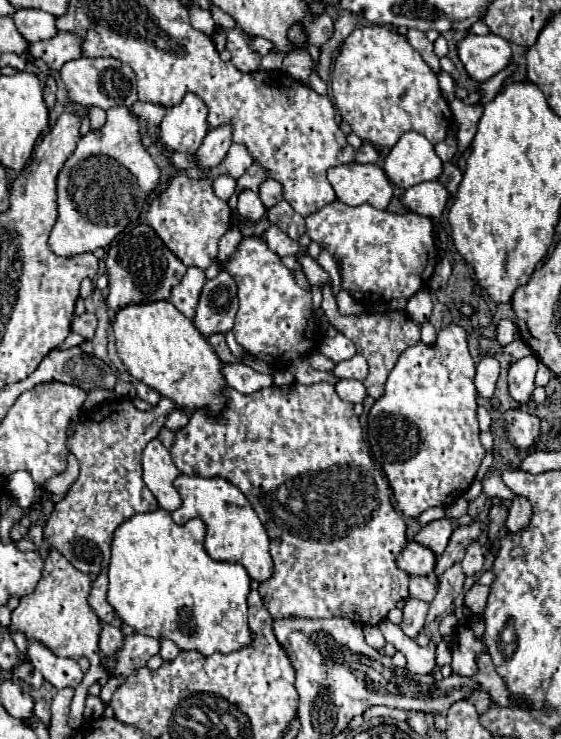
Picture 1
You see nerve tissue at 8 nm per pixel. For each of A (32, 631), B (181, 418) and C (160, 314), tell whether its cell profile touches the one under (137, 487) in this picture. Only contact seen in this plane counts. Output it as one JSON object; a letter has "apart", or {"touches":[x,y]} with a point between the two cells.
{"A":{"touches":[70,562]},"B":{"touches":[167,416]},"C":{"touches":[171,400]}}

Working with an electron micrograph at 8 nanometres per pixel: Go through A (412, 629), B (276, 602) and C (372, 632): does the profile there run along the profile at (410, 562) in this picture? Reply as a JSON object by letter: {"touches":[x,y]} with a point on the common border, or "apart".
{"A":"apart","B":{"touches":[397,563]},"C":"apart"}

